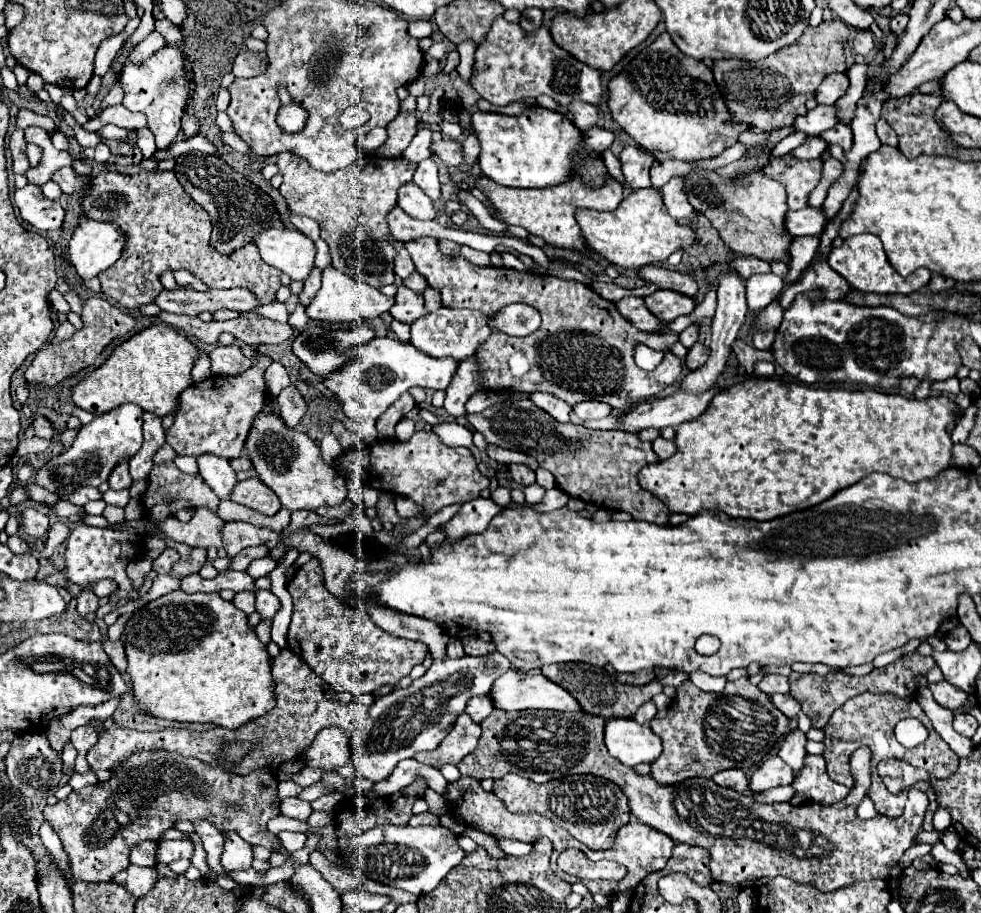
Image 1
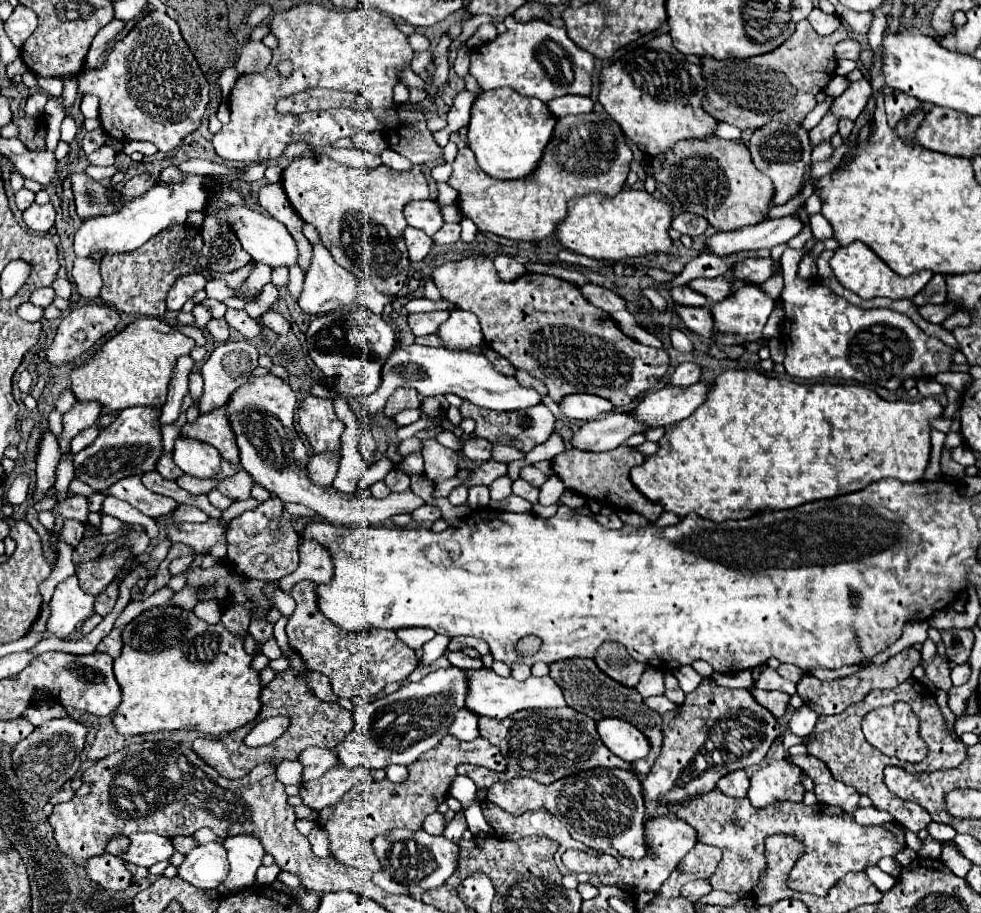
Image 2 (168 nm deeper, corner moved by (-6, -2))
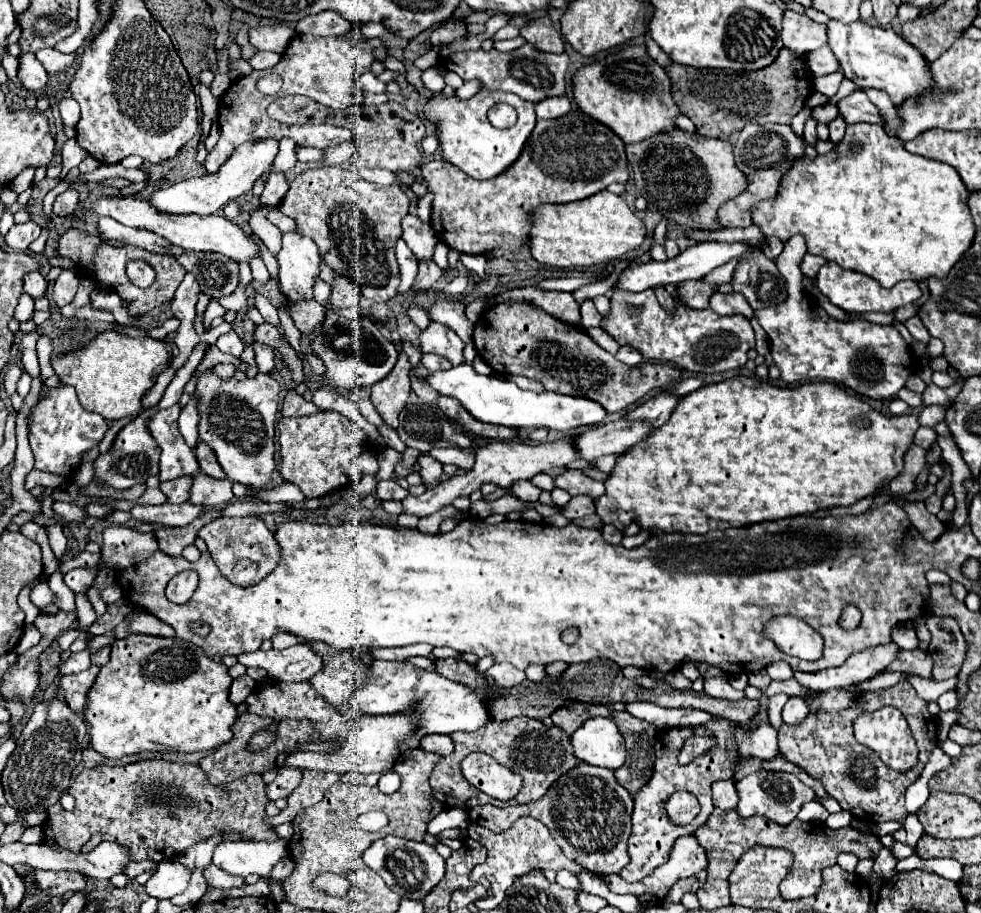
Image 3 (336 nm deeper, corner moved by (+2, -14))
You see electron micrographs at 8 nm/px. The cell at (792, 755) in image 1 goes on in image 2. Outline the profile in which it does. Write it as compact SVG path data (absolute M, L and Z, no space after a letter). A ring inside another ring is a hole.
M801 705L799 709L793 711L791 721L789 721L789 729L799 735L799 737L807 737L817 721L817 713L809 707L809 705Z

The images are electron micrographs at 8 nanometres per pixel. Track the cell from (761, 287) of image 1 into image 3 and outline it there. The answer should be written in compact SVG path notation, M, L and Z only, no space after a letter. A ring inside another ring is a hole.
M653 289L641 293L615 291L611 297L611 315L601 321L601 327L613 335L619 345L639 349L647 361L675 361L695 373L719 373L743 367L747 351L755 347L755 333L745 315L721 317L711 309L697 311L677 301L677 313L673 317L661 309Z

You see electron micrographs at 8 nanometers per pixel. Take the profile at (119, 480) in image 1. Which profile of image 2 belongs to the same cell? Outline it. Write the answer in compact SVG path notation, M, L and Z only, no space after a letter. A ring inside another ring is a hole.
M125 477L119 483L115 483L109 493L121 501L131 503L135 509L139 509L143 515L147 517L163 517L167 513L171 513L177 503L169 497L157 495L153 491L149 491L139 477Z

